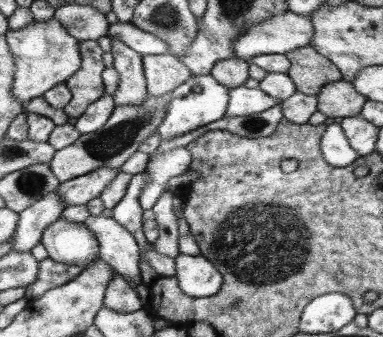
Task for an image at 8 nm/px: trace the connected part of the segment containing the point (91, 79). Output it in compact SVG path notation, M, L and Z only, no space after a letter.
M96 40L79 41L79 50L82 58L79 70L64 82L71 91L72 99L62 108L68 117L75 118L82 115L92 102L103 96L104 84L102 81L102 72L106 67L102 59L103 49Z

